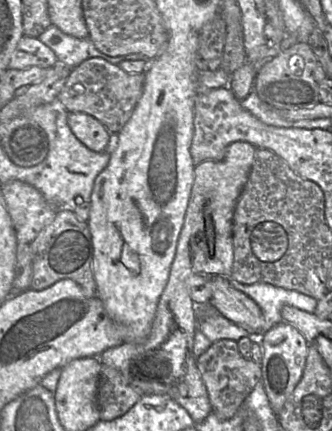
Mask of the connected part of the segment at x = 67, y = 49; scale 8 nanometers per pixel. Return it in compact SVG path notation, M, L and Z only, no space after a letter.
M53 24L38 36L56 55L58 63L70 68L76 67L86 59L98 57L118 65L123 60L146 60L147 66L152 59L147 59L140 53L130 53L121 56L109 56L101 53L89 37L76 38L63 33Z

